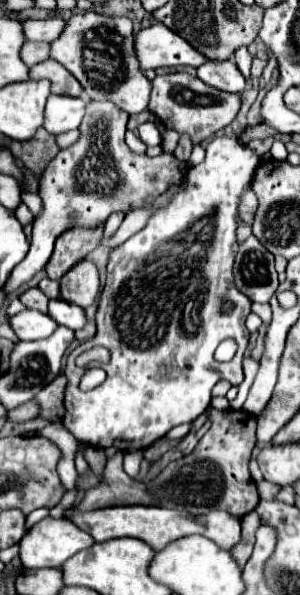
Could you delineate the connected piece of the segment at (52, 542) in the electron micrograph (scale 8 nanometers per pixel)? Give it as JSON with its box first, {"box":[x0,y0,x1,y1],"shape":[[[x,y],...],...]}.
{"box":[20,516,94,568],"shape":[[[48,516],[40,520],[36,526],[32,526],[32,530],[28,530],[28,534],[20,540],[20,562],[26,568],[62,568],[62,564],[68,558],[72,558],[80,550],[90,548],[92,544],[94,544],[94,538],[84,530],[80,530],[74,522],[66,518],[54,520]]]}

